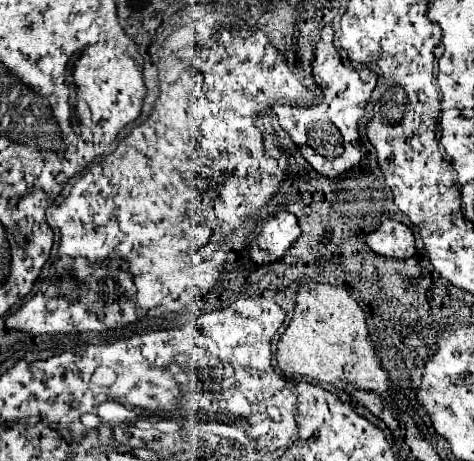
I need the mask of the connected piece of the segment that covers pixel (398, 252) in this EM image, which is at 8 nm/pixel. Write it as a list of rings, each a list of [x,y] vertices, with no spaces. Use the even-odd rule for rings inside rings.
[[[385,220],[379,224],[377,230],[365,236],[367,246],[387,258],[411,258],[415,254],[415,238],[409,226]]]

